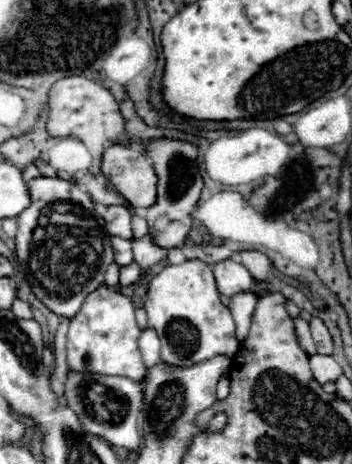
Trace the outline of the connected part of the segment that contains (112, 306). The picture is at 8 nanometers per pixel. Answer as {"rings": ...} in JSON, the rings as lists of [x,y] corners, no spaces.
{"rings":[[[100,285],[88,299],[84,299],[82,309],[70,321],[68,339],[66,339],[66,355],[68,367],[76,373],[98,373],[98,375],[126,375],[130,379],[144,379],[146,365],[142,361],[138,349],[140,327],[134,317],[134,303],[122,291]]]}

